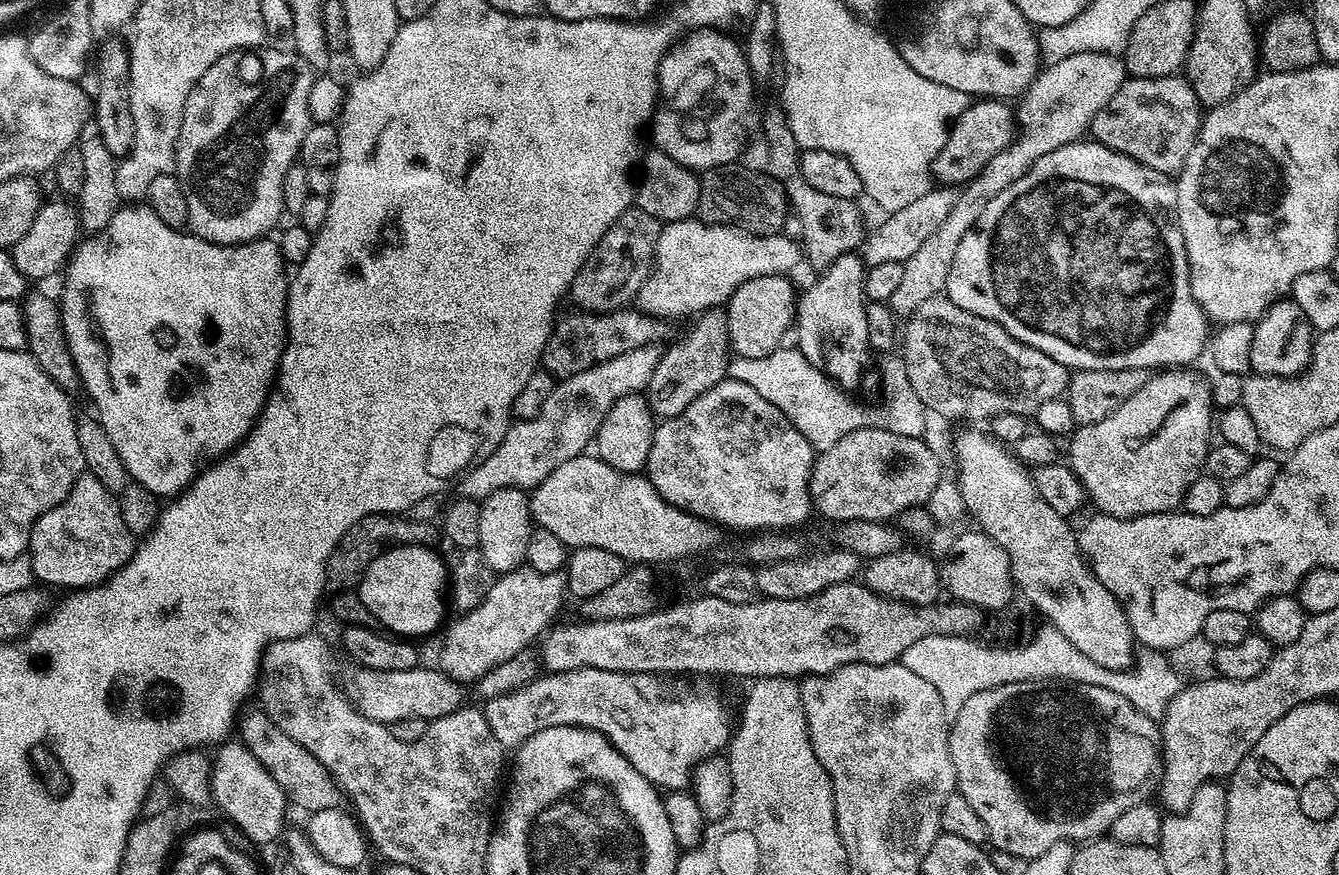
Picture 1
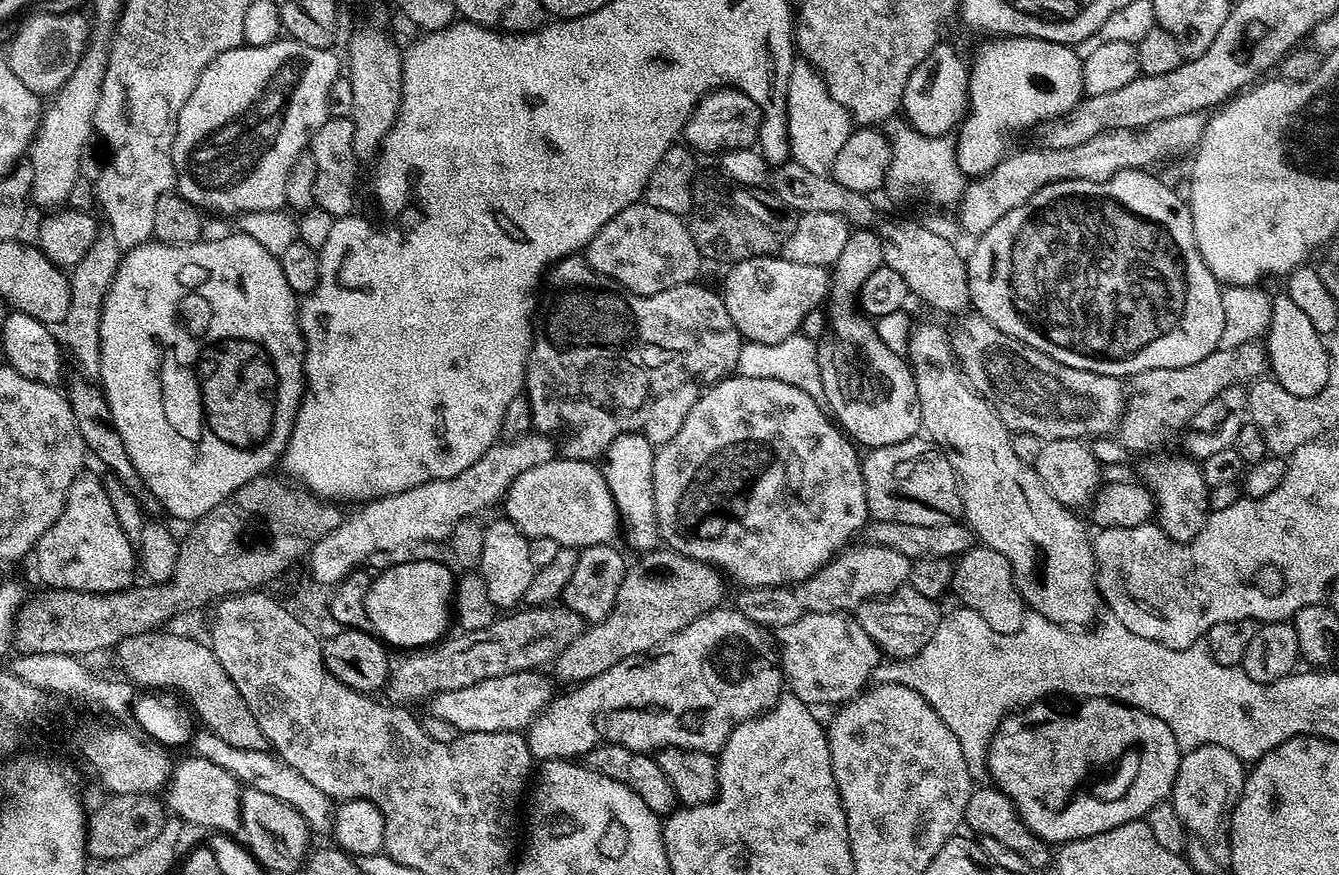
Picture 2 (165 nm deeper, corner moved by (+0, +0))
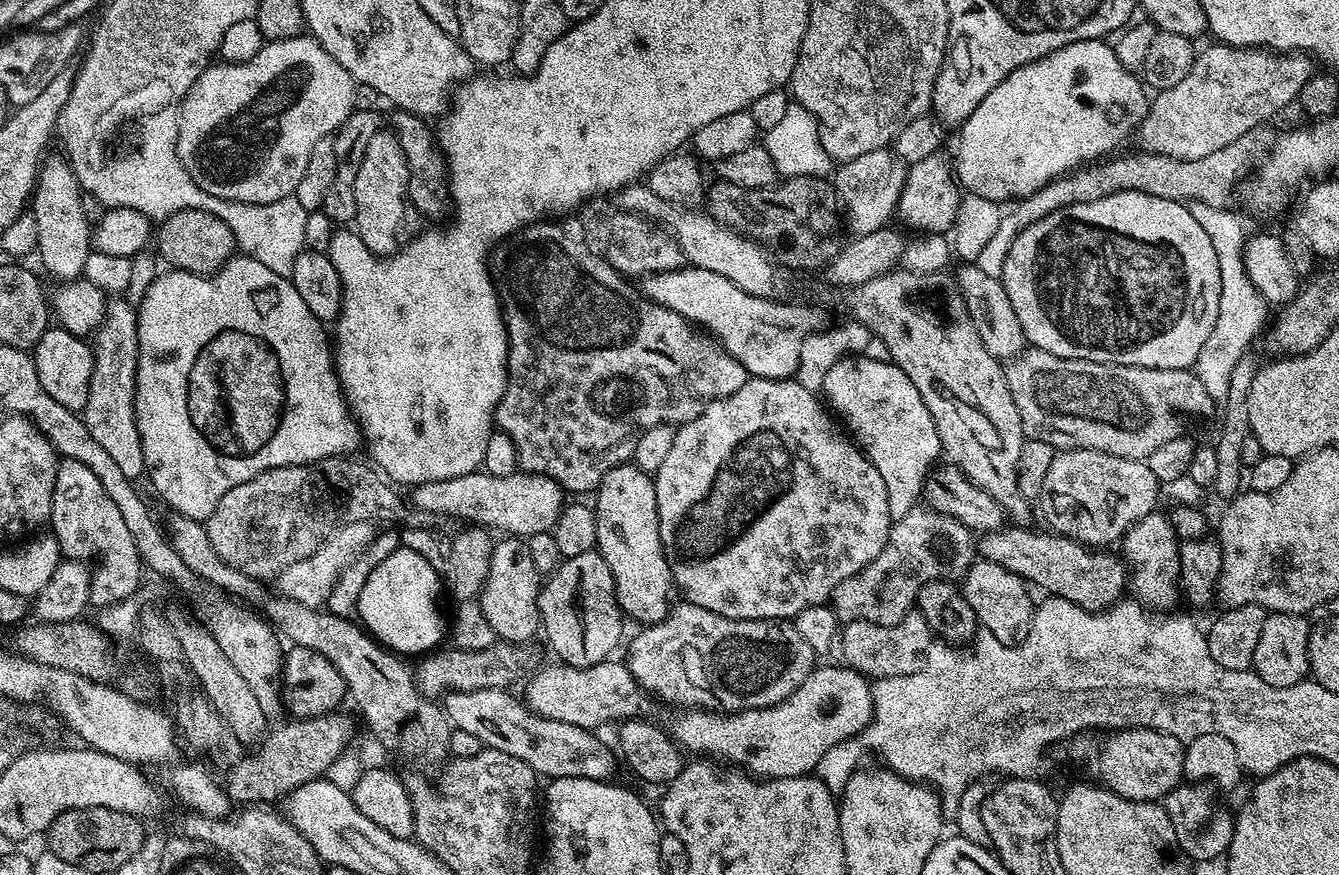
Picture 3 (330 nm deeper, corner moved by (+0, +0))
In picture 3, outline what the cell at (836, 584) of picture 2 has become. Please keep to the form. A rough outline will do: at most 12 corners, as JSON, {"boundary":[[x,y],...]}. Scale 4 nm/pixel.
{"boundary":[[927,506],[837,586],[841,625],[894,626],[932,580],[963,581],[971,528]]}

